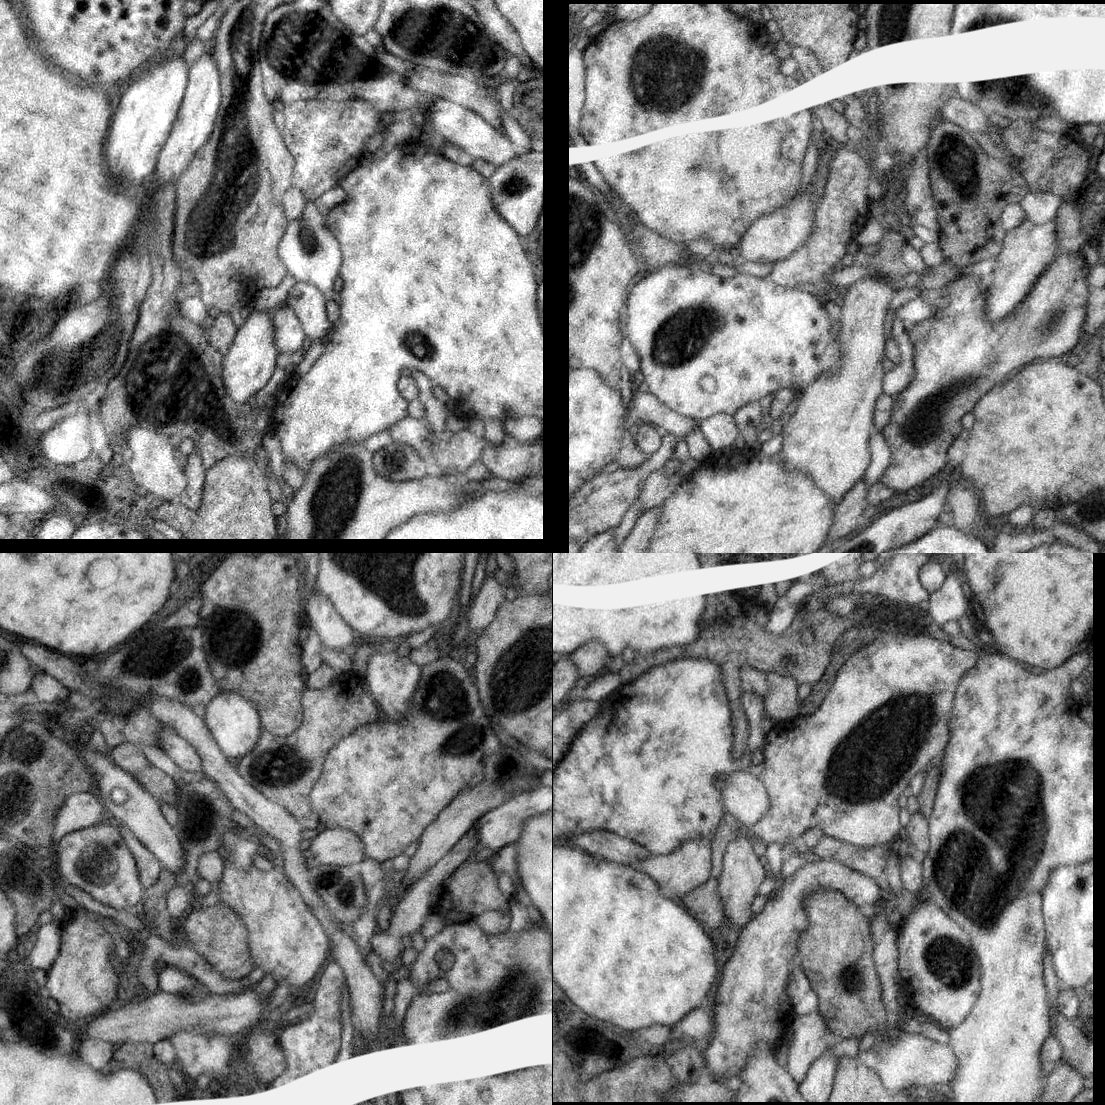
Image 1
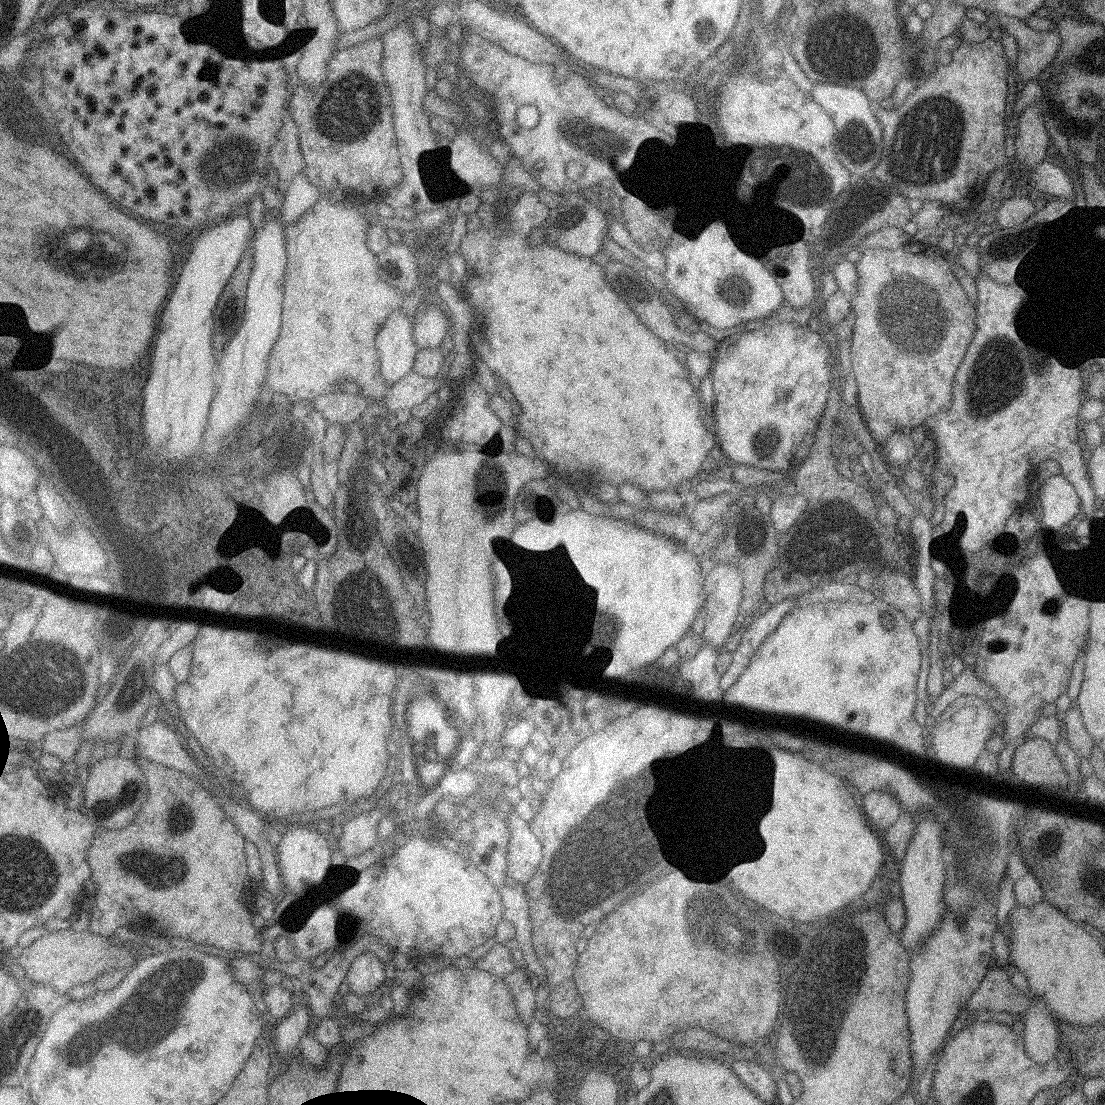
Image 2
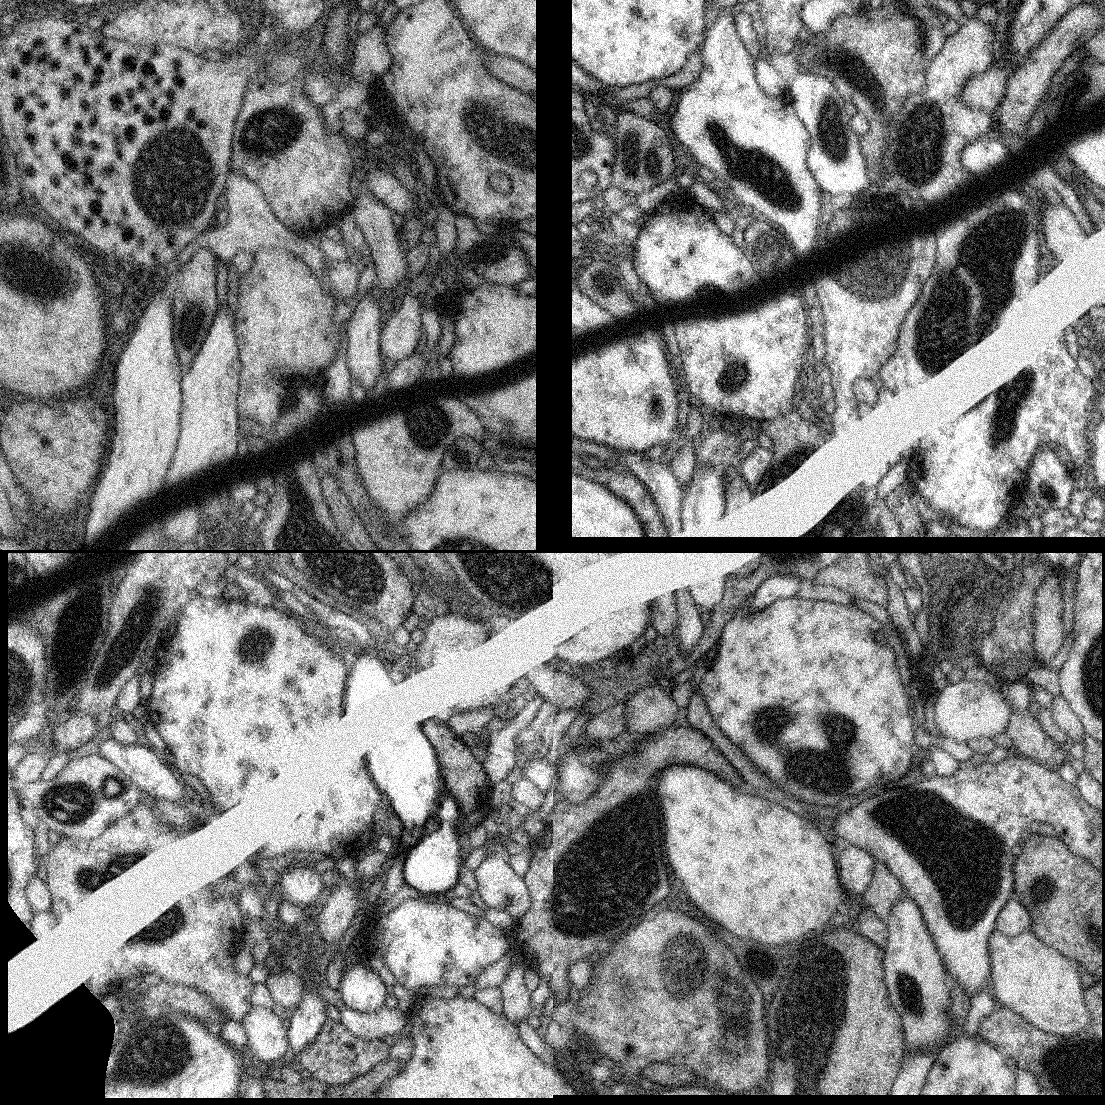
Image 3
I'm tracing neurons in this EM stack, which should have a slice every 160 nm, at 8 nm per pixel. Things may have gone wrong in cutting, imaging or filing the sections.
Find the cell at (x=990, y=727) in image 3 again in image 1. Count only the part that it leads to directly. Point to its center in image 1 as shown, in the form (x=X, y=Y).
(x=744, y=799)

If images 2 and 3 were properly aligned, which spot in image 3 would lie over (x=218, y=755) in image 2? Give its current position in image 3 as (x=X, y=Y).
(x=181, y=760)

